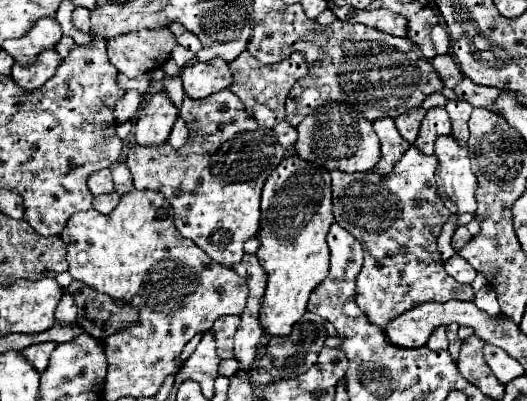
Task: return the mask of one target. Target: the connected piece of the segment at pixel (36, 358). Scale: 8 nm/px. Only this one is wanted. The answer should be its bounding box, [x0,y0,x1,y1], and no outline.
[24,343,56,373]

